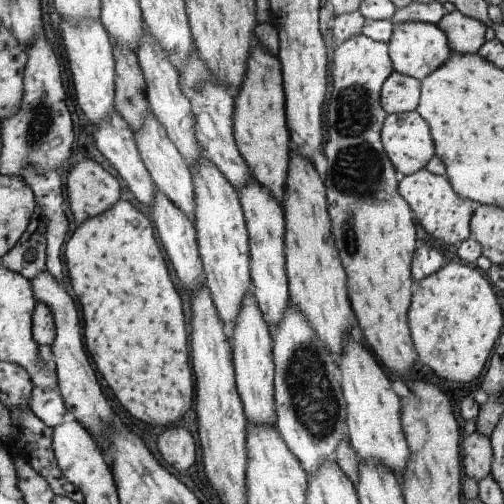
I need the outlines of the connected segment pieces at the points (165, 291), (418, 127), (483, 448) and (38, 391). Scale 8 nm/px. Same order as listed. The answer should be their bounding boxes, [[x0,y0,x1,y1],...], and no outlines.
[[64,200,194,426],[381,110,435,175],[462,430,493,483],[29,387,66,428]]

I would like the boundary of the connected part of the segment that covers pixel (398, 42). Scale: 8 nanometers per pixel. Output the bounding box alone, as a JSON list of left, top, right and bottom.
[387,22,451,81]

